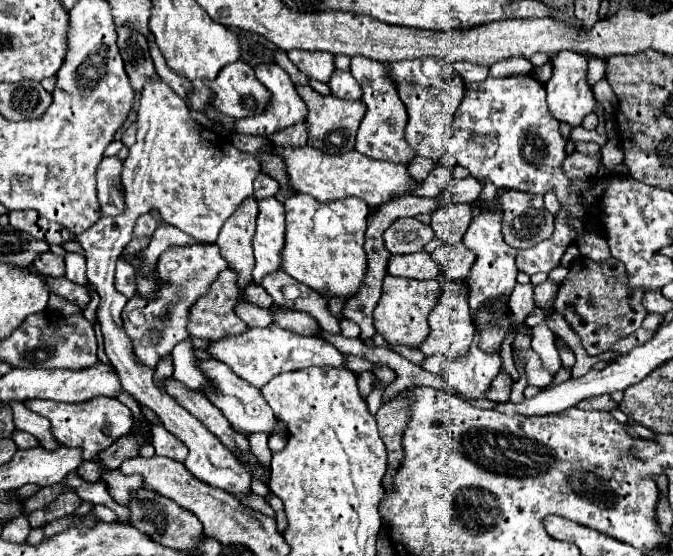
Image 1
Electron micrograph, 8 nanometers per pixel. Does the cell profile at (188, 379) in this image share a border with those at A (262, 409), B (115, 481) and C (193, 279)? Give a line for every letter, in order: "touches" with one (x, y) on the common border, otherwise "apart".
A: touches (206, 376)
B: apart
C: touches (178, 343)

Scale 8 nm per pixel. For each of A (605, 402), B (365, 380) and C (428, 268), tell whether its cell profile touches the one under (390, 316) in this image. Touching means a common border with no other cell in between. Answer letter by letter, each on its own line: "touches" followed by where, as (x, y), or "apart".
A: apart
B: apart
C: touches (411, 278)

